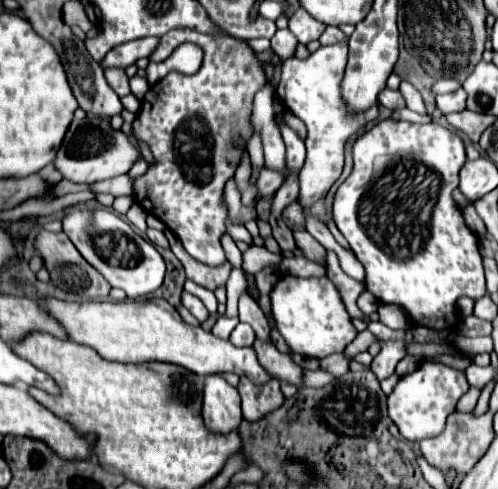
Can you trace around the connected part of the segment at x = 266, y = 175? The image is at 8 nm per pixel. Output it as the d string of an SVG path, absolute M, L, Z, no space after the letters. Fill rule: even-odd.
M263 166L263 168L259 170L257 188L261 190L263 196L273 194L281 184L283 184L283 174L277 174L277 170L269 170L267 166Z

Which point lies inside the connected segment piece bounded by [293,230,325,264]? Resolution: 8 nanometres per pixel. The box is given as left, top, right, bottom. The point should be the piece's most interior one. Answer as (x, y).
(313, 250)

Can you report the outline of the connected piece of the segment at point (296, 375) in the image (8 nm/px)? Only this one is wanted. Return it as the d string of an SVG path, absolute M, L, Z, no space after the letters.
M253 342L253 350L259 358L259 364L265 368L269 376L275 374L275 378L281 378L283 382L293 382L301 388L301 366L293 362L291 356L281 354L273 342Z

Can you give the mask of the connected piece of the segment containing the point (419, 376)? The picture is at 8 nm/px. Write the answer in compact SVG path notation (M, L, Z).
M421 362L415 372L403 376L389 396L389 416L397 424L401 436L407 440L419 442L425 438L433 438L443 432L447 416L455 410L459 398L469 390L469 382L465 372L453 370L441 362Z

